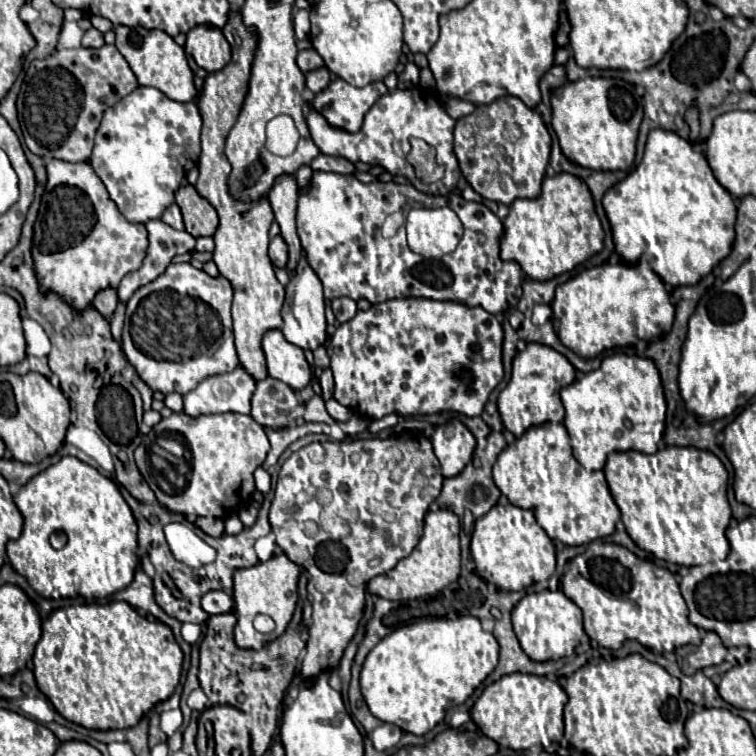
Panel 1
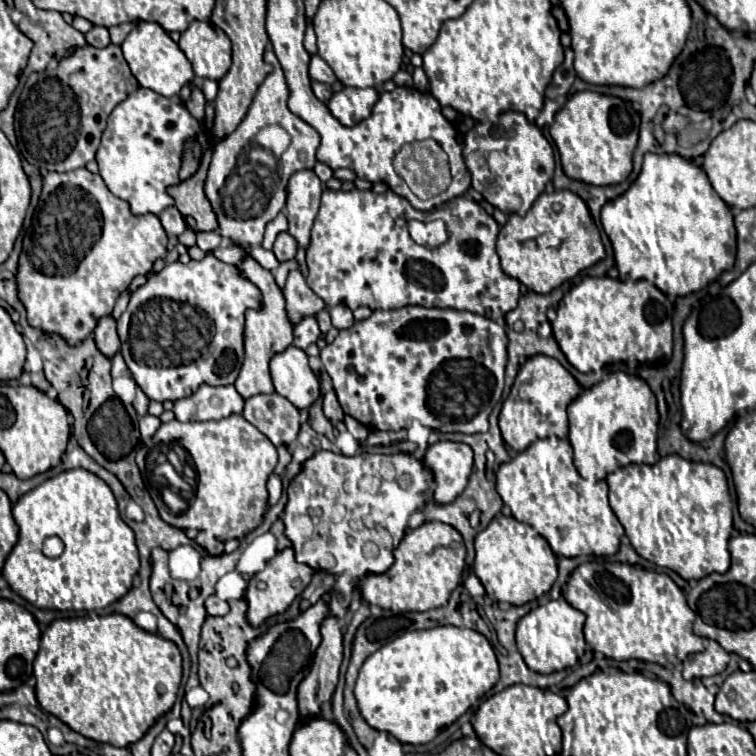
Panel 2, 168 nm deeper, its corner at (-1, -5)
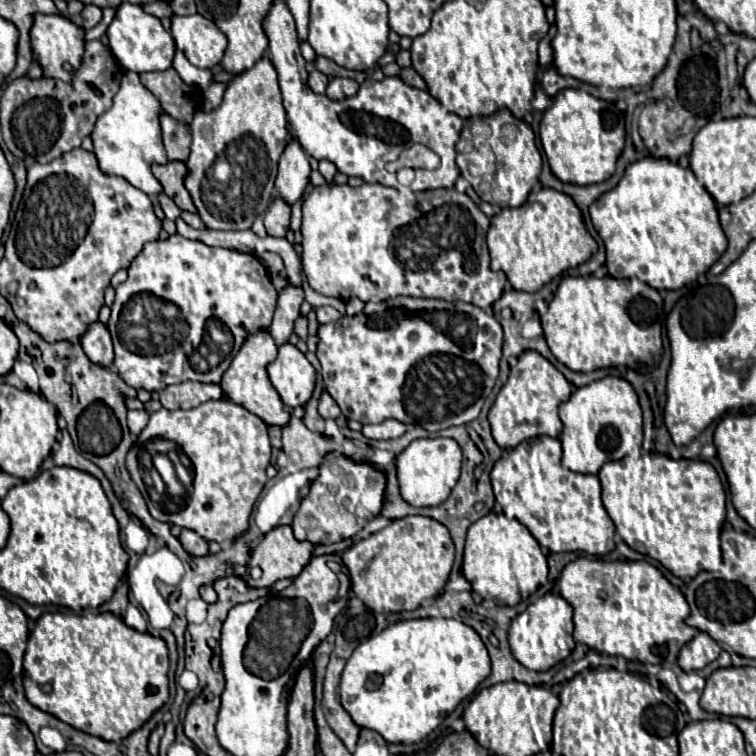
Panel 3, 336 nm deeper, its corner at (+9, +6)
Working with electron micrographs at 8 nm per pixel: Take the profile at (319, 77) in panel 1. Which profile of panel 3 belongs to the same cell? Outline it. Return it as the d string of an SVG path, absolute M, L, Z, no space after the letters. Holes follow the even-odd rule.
M314 69L310 73L310 77L308 77L308 85L310 85L310 89L314 93L324 93L326 91L326 85L328 85L328 77L324 73L320 73L320 71Z

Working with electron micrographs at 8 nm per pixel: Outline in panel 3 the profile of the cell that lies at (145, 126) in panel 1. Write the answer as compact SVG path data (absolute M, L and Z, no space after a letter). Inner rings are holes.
M126 71L120 83L120 91L114 95L114 105L98 117L92 131L94 155L98 157L100 169L108 175L124 177L146 195L156 195L162 191L162 185L150 171L150 165L168 161L162 145L162 129L158 119L160 113L162 107L158 99L140 83L138 73Z

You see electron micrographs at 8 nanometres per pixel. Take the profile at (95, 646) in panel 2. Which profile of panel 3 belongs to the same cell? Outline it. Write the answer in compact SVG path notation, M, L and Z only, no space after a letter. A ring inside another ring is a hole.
M46 613L36 621L24 655L24 693L32 705L104 741L120 741L140 729L168 701L168 649L164 639L138 633L112 613L96 617Z

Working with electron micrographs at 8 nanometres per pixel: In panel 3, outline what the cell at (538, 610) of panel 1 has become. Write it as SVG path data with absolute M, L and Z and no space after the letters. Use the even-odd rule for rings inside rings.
M546 593L536 603L528 605L524 613L512 619L512 625L508 631L508 643L510 643L510 649L516 661L520 661L526 669L548 671L556 663L564 661L574 649L572 607L560 595Z

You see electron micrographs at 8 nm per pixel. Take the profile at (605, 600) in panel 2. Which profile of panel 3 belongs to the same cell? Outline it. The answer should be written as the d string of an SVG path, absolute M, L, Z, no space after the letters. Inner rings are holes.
M578 557L562 569L560 595L574 609L574 639L590 649L600 653L624 657L628 661L640 663L668 663L674 665L678 659L678 651L694 637L696 629L686 625L686 617L690 615L688 603L684 595L668 583L668 579L646 561L594 561L586 557Z

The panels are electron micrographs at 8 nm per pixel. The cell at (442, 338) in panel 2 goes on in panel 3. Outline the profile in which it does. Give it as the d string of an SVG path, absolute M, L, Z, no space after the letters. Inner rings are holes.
M394 297L382 303L366 303L364 311L354 315L354 317L342 317L336 323L328 323L328 325L320 325L318 327L318 359L322 365L322 379L326 385L326 391L332 395L332 399L338 403L338 407L342 409L342 415L346 419L354 419L362 425L366 423L382 423L386 419L396 419L402 421L404 425L420 425L426 431L440 431L440 429L448 429L454 425L466 425L470 421L474 421L484 405L484 399L490 395L494 381L498 377L498 361L502 357L502 327L500 323L488 315L486 311L472 307L472 305L464 305L464 303L448 303L442 299L414 299L414 297Z

